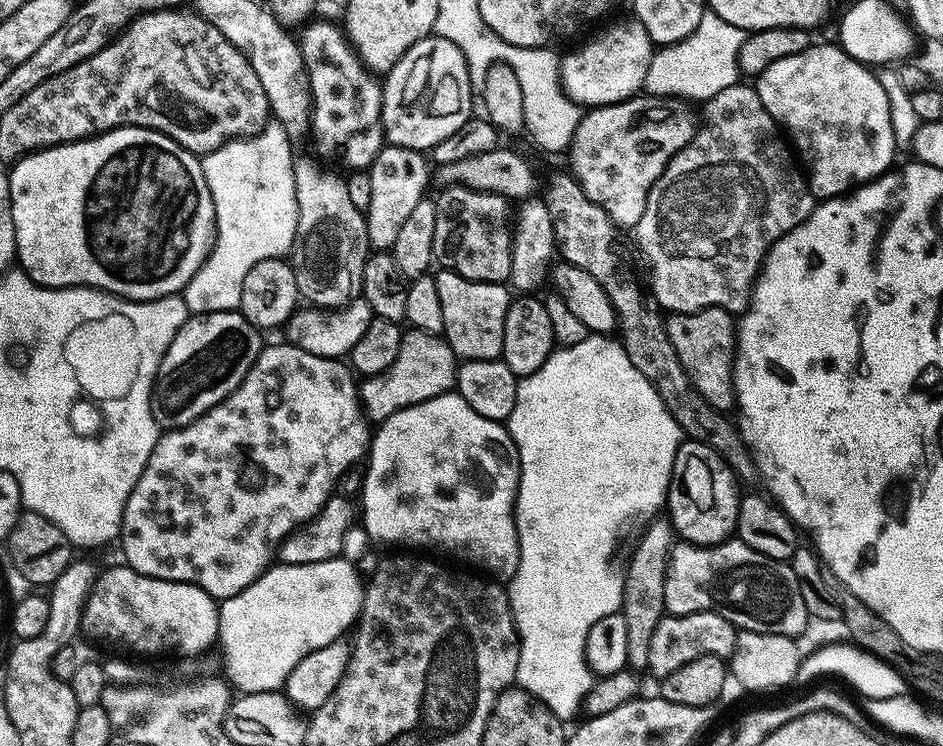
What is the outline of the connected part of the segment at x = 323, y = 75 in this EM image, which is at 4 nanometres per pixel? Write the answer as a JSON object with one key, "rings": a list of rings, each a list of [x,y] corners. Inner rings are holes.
{"rings":[[[324,20],[311,24],[298,36],[300,53],[308,68],[312,87],[311,135],[324,140],[324,148],[330,155],[340,156],[345,152],[352,156],[353,169],[365,169],[372,162],[374,154],[354,136],[366,133],[368,143],[376,144],[375,146],[385,143],[384,133],[379,128],[381,85],[377,77],[361,63],[345,33],[337,25],[336,29]]]}

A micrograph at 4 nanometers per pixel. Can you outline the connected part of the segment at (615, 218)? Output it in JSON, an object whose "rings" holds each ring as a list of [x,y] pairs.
{"rings":[[[637,94],[630,97],[628,100],[620,100],[617,104],[602,104],[599,106],[592,106],[587,109],[581,115],[578,126],[574,130],[572,139],[566,149],[566,157],[572,163],[570,167],[570,174],[577,182],[582,186],[582,190],[586,194],[586,198],[590,198],[590,202],[594,202],[598,206],[602,206],[602,210],[606,210],[606,214],[612,223],[616,225],[617,229],[628,230],[635,229],[638,218],[642,218],[642,210],[646,208],[646,198],[650,194],[650,190],[654,186],[654,182],[662,174],[662,170],[670,162],[670,158],[674,158],[674,154],[685,147],[692,140],[693,134],[695,134],[698,127],[698,120],[692,117],[692,112],[687,103],[679,98],[665,98],[663,96],[650,96],[647,94]]]}

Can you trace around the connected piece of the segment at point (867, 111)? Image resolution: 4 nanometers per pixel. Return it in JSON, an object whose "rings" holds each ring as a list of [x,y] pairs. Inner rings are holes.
{"rings":[[[816,42],[812,47],[802,50],[802,54],[778,58],[778,62],[766,66],[766,70],[762,70],[762,74],[754,80],[762,106],[766,106],[772,119],[786,133],[802,164],[804,159],[808,188],[813,197],[821,201],[845,195],[853,188],[875,180],[877,176],[883,176],[893,167],[892,155],[896,152],[892,104],[888,101],[887,90],[880,85],[880,80],[872,73],[875,71],[871,67],[859,64],[854,57],[847,56],[843,48],[832,44]]]}

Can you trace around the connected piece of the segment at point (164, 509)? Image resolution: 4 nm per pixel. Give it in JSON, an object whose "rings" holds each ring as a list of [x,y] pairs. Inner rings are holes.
{"rings":[[[289,342],[272,344],[261,347],[254,366],[246,374],[246,378],[233,390],[222,402],[218,402],[206,414],[202,414],[194,422],[190,422],[181,428],[165,431],[156,441],[154,450],[130,494],[130,498],[124,507],[122,522],[120,523],[120,535],[118,545],[124,551],[123,563],[132,568],[138,574],[146,574],[150,578],[159,580],[173,580],[183,584],[196,584],[202,590],[206,590],[217,601],[223,602],[231,596],[237,596],[246,586],[255,582],[258,575],[256,564],[267,565],[268,540],[272,546],[279,545],[285,536],[291,534],[295,528],[313,520],[322,510],[328,497],[337,491],[336,483],[340,475],[351,464],[356,464],[365,459],[370,448],[370,421],[360,407],[360,394],[358,380],[353,369],[343,359],[319,357],[307,353],[306,350],[296,348]]]}

